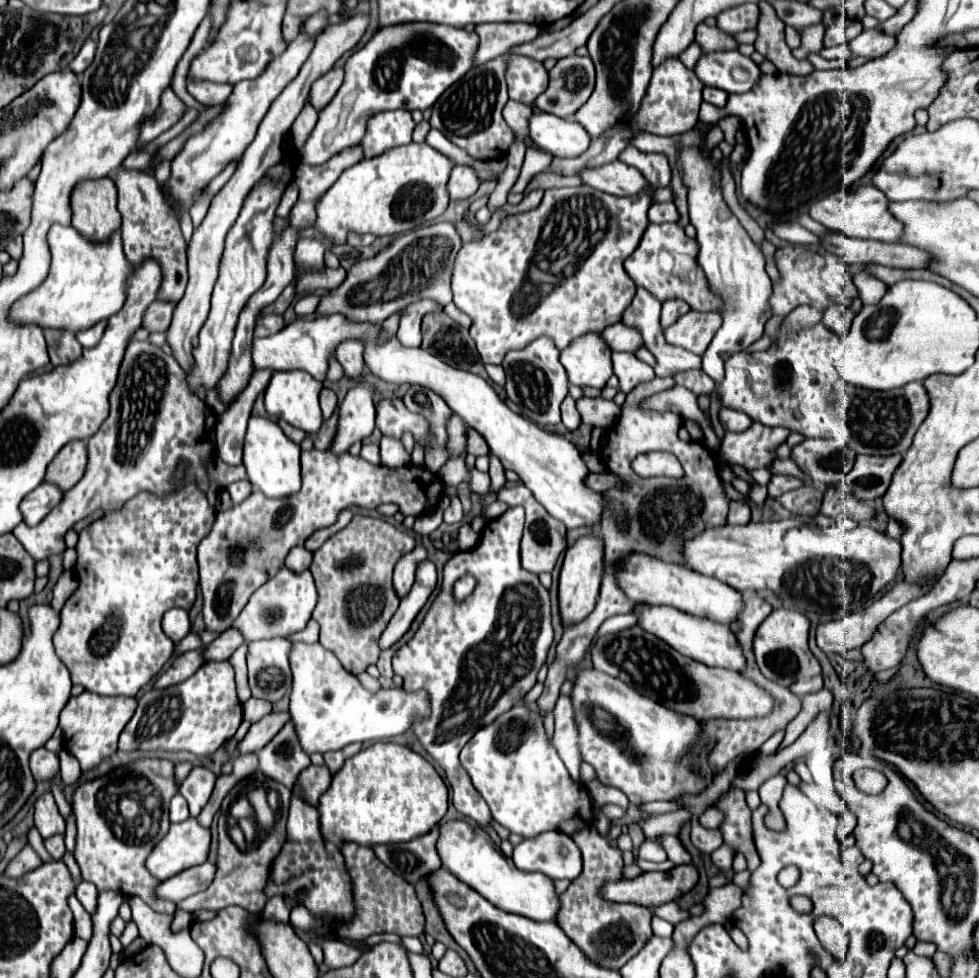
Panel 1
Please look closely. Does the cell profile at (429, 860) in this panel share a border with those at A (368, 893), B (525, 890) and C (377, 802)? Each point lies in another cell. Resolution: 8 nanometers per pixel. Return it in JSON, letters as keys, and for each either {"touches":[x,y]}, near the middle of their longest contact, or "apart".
{"A":{"touches":[391,869]},"B":{"touches":[438,847]},"C":{"touches":[407,841]}}

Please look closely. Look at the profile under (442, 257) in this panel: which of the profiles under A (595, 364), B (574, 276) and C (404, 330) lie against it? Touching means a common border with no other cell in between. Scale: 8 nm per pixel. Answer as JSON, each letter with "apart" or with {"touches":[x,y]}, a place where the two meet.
{"A":"apart","B":{"touches":[451,274]},"C":{"touches":[422,298]}}

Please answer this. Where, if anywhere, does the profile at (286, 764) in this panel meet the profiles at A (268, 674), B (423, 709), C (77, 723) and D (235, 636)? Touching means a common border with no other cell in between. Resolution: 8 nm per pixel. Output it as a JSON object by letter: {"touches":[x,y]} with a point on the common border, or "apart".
{"A":"apart","B":{"touches":[299,739]},"C":"apart","D":"apart"}

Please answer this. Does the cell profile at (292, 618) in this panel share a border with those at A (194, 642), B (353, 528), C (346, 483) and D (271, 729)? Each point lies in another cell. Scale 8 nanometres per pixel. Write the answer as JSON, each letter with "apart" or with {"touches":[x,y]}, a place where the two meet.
{"A":"apart","B":{"touches":[317,592]},"C":{"touches":[254,592]},"D":"apart"}

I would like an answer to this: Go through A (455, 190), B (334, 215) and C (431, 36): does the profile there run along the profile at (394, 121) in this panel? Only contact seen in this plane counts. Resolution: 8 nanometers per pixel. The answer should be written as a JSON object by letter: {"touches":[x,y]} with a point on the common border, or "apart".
{"A":"apart","B":{"touches":[386,150]},"C":{"touches":[379,111]}}

